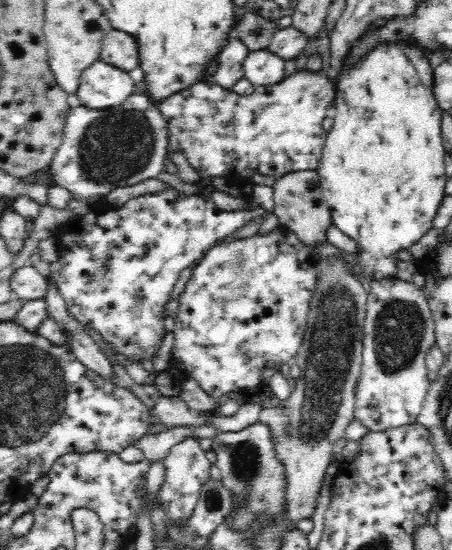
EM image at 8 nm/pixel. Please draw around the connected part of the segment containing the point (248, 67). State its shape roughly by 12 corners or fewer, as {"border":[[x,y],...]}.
{"border":[[267,49],[250,51],[243,77],[252,85],[285,79],[285,61]]}

